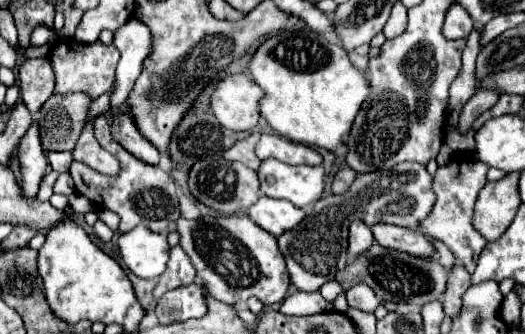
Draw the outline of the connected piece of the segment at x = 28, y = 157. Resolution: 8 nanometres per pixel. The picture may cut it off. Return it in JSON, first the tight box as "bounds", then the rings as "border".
{"bounds":[18,120,48,198],"border":[[[34,120],[18,144],[18,160],[20,160],[20,174],[22,174],[20,188],[22,188],[24,196],[32,196],[32,198],[38,194],[40,180],[42,180],[44,170],[48,166],[48,158],[42,150],[38,130],[40,128]]]}

